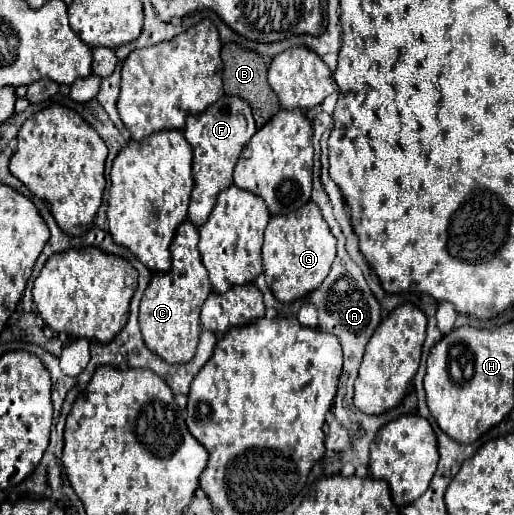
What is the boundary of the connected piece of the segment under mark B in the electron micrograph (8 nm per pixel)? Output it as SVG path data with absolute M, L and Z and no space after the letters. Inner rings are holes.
M228 43L228 45L222 47L222 63L224 63L222 79L224 79L226 95L238 95L244 101L248 101L250 107L252 107L252 115L254 115L256 127L260 129L274 113L280 111L280 103L278 103L272 87L266 81L266 69L268 69L266 63L262 61L262 57L256 51L242 49L236 43Z

